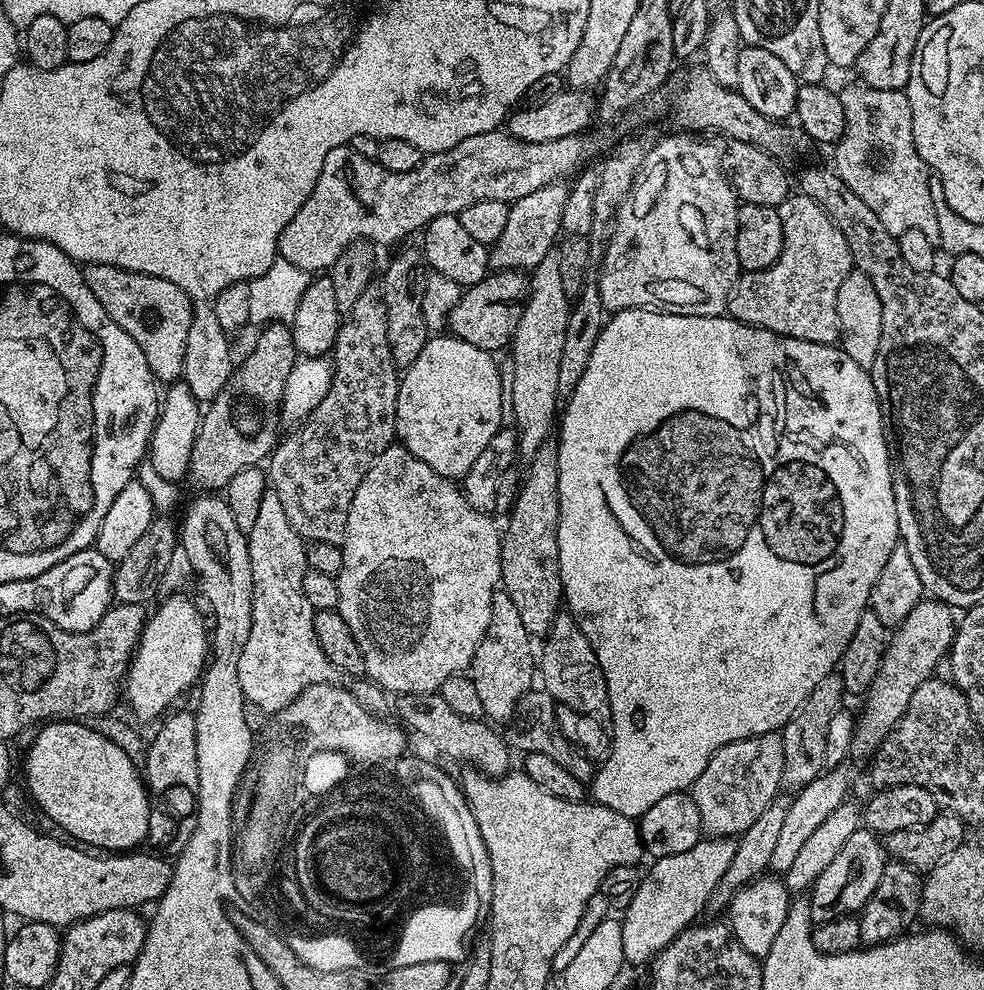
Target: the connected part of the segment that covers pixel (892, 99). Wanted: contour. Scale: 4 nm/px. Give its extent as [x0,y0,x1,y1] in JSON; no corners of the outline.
[834,82,939,242]

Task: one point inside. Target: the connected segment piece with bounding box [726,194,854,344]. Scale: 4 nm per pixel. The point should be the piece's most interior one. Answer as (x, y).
(797, 296)

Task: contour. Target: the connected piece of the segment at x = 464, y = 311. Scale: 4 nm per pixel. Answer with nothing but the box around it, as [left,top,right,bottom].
[447,271,528,354]

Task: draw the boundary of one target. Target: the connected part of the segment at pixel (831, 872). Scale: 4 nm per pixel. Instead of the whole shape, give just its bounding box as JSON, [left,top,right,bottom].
[810,826,886,924]

